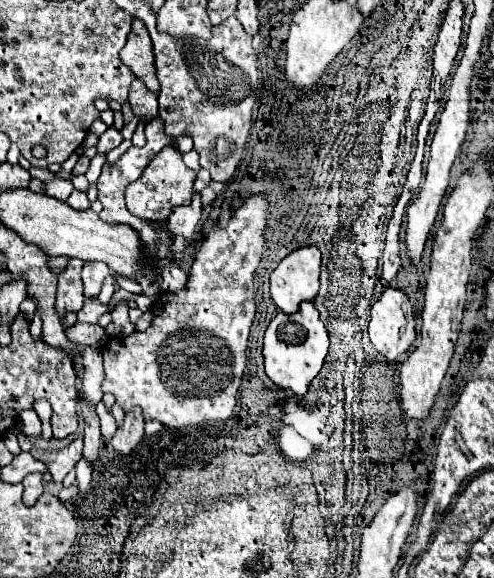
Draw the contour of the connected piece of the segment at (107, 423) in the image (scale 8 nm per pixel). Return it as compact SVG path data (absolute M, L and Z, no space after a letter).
M103 402L97 404L97 414L101 418L101 432L103 432L103 438L105 440L111 440L113 438L113 432L117 430L117 422L115 418L111 416L111 412L107 410L107 406Z

